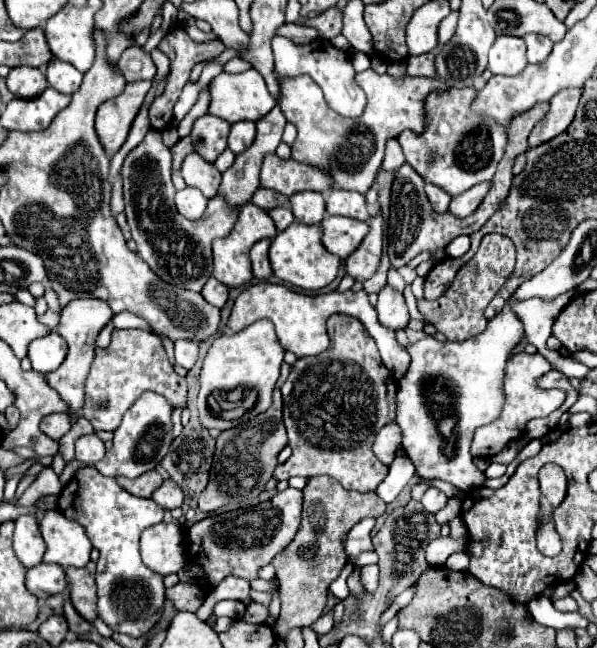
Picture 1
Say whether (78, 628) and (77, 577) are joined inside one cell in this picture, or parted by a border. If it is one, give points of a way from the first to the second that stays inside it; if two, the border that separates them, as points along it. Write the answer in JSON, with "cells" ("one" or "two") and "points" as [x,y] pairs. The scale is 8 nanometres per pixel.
{"cells":"two","points":[[69,598],[71,599],[71,602],[73,603],[75,610],[78,610],[78,613],[83,618],[87,619],[87,622],[92,623]]}

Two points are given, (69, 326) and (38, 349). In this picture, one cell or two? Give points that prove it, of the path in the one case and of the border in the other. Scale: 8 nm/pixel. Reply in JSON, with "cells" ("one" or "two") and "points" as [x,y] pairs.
{"cells":"two","points":[[44,375],[57,370],[67,357],[67,341],[56,329]]}

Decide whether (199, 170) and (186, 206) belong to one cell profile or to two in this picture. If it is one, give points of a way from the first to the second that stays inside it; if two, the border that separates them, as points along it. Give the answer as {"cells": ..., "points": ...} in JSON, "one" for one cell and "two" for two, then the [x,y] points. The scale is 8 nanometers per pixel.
{"cells":"two","points":[[187,187],[196,188],[197,190],[200,190],[200,193],[203,193],[203,196],[208,199]]}

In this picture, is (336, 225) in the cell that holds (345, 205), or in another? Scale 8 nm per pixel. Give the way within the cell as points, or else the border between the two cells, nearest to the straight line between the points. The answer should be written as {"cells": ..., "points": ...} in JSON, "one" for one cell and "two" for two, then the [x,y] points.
{"cells":"two","points":[[327,216],[344,216],[368,223]]}

